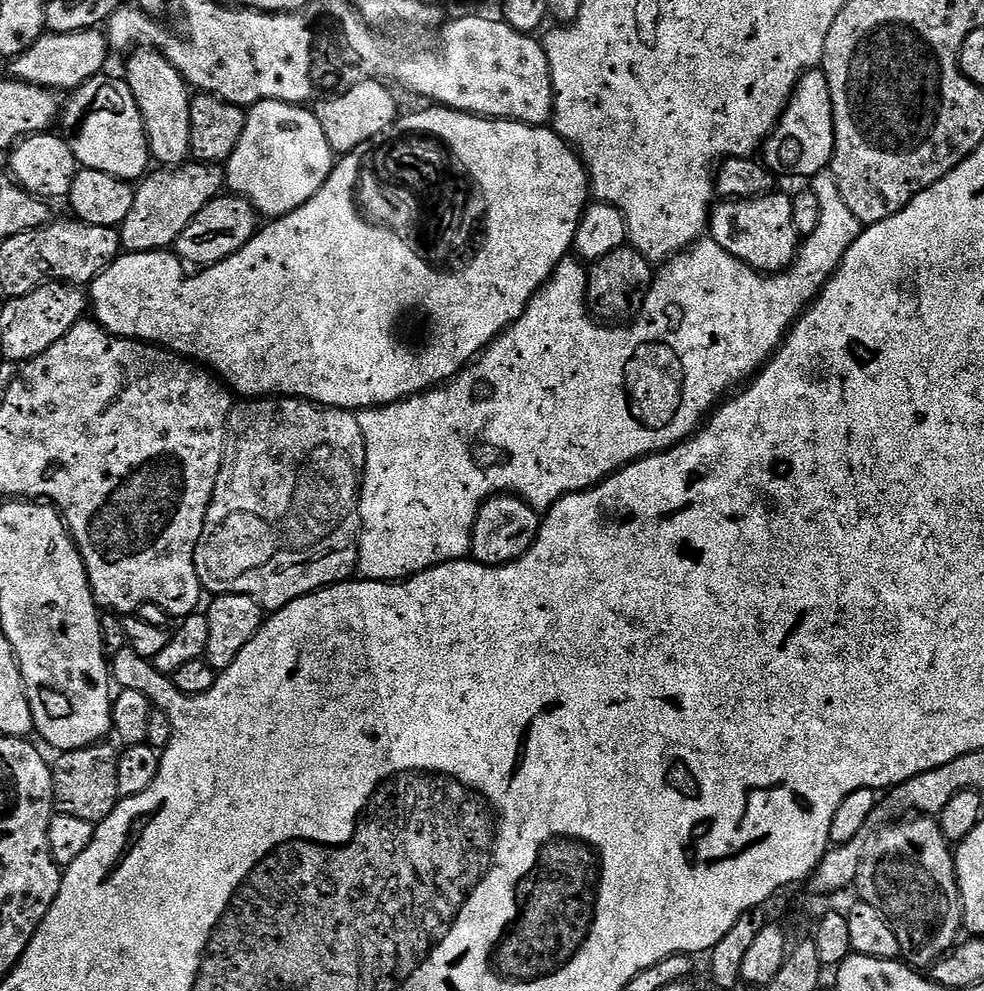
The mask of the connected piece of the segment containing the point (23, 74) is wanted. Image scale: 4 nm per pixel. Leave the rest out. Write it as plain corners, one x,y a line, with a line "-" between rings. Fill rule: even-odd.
99,27
87,28
81,32
48,32
22,54
11,57
7,75
39,88
75,90
81,88
90,78
101,75
108,64
108,37

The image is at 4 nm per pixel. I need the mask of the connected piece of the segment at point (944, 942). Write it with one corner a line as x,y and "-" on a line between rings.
931,816
904,818
879,831
867,845
854,892
888,919
905,957
913,956
931,966
955,949
964,928
953,845

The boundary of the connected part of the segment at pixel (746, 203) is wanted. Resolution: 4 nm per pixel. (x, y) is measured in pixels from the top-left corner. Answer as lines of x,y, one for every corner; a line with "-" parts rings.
777,190
771,192
768,196
759,196
758,198
750,198
749,200
726,200
720,203
717,203
715,207
711,209
710,212
710,236
712,232
711,243
717,248
726,250
734,258
738,258
743,264
748,264
756,272
763,272
765,274
771,274
773,272
784,272
789,266
796,261
796,254
800,251
800,245
802,243
802,238
798,234
798,230
794,230
794,210
792,209
792,196
786,194
783,196
783,191

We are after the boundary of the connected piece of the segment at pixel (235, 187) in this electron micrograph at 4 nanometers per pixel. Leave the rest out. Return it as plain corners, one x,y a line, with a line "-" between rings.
263,100
247,109
246,130
242,130
242,138
234,154
226,161
226,188
229,193
247,200
261,217
275,218
298,210
298,206
310,202
310,198
318,194
332,172
334,153
330,142
326,142
326,134
322,126
318,126
315,111
308,109
307,112
306,109
281,100

